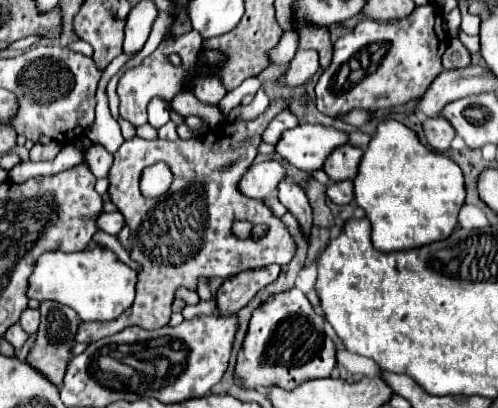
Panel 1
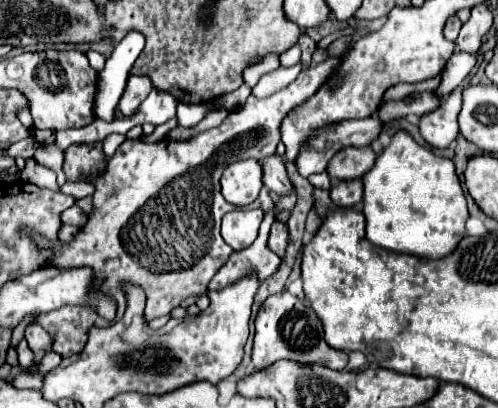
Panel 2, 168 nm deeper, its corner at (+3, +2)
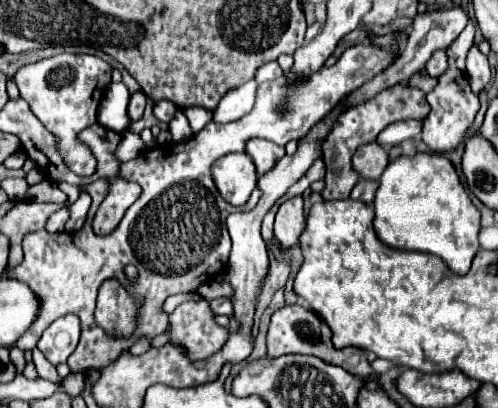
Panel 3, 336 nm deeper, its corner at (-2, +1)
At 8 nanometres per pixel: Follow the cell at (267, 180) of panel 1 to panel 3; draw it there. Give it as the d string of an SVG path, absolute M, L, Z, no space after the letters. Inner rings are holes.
M228 154L220 158L212 168L212 176L222 198L232 206L244 206L258 186L254 162L246 158L246 154Z

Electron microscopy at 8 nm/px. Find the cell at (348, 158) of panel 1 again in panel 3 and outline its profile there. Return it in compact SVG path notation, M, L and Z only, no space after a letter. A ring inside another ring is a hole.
M378 142L360 146L352 158L352 168L362 178L368 178L368 180L378 180L386 166L388 166L388 154Z

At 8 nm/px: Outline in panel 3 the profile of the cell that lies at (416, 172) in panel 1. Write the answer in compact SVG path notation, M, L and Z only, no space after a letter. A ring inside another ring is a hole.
M442 154L398 156L380 178L374 198L374 230L390 248L436 254L456 274L466 274L480 248L480 212L460 184L456 168Z

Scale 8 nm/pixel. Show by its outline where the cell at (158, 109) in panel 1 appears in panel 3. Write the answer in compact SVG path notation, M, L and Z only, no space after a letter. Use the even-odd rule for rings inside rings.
M166 100L154 102L154 116L158 122L168 124L176 116L176 112L178 112L178 106L174 106L174 102L166 102Z

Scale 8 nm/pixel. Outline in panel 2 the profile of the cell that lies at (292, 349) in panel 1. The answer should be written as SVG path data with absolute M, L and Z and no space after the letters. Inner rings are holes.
M283 291L279 295L271 295L257 319L255 319L255 343L253 343L253 365L255 369L265 369L273 365L279 359L293 359L297 363L319 363L327 365L331 369L345 369L349 355L345 351L337 351L327 345L323 335L323 325L313 309L309 309L301 299L293 297L289 291Z

